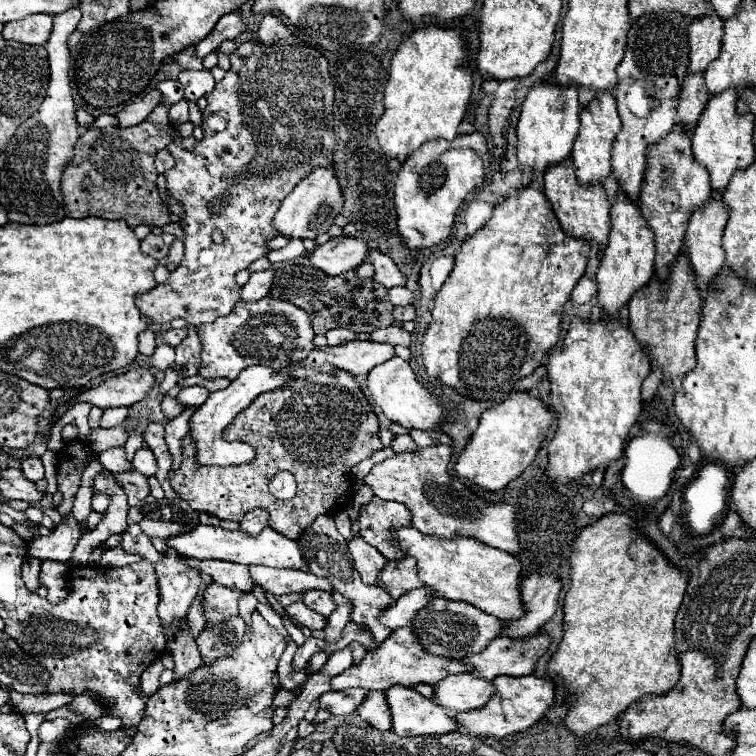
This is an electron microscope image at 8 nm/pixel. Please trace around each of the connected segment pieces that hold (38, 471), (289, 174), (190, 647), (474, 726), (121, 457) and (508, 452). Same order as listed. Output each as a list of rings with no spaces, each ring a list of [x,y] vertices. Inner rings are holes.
[[[33,453],[23,455],[23,457],[19,459],[19,463],[21,463],[23,475],[25,475],[29,481],[37,483],[39,479],[43,479],[43,463],[41,463],[41,459],[39,459],[37,455],[33,455]]]
[[[265,13],[257,33],[241,43],[231,55],[231,69],[215,89],[205,95],[207,106],[203,110],[203,141],[193,151],[181,147],[181,135],[175,131],[173,143],[167,147],[177,161],[173,171],[167,171],[167,189],[171,197],[185,209],[179,225],[187,233],[185,259],[171,273],[167,285],[157,285],[153,291],[137,297],[137,307],[143,315],[149,315],[153,323],[169,323],[177,317],[199,327],[213,323],[217,317],[229,315],[239,301],[241,287],[235,283],[235,275],[247,269],[255,259],[269,253],[267,241],[279,233],[273,229],[273,217],[281,201],[293,191],[293,187],[309,175],[315,167],[333,163],[333,101],[335,85],[329,73],[329,61],[313,45],[301,41],[277,13]],[[213,229],[225,233],[225,243],[215,245],[211,241]]]
[[[187,631],[179,633],[175,639],[169,639],[167,651],[173,655],[173,661],[175,661],[173,671],[175,671],[177,679],[189,675],[191,671],[201,667],[201,663],[203,663],[201,655],[199,655],[199,649],[195,645],[195,639]]]
[[[497,677],[493,679],[493,685],[497,689],[497,695],[483,707],[481,711],[467,711],[457,713],[457,725],[461,727],[461,733],[469,735],[485,735],[485,737],[505,737],[519,731],[529,729],[537,721],[541,721],[549,709],[555,703],[555,685],[549,679],[543,677]]]
[[[123,447],[107,449],[107,451],[99,453],[99,459],[101,459],[101,465],[111,473],[129,473],[129,471],[133,471],[133,465],[131,465],[131,461],[127,461]]]
[[[517,391],[503,403],[483,411],[479,427],[455,463],[457,475],[481,485],[487,491],[499,491],[509,485],[535,459],[541,443],[547,439],[555,413],[529,391]]]

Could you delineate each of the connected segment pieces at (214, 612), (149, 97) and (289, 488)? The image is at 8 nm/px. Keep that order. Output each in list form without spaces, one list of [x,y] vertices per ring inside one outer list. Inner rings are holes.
[[[209,583],[205,589],[207,623],[219,623],[223,621],[223,617],[231,617],[233,613],[237,613],[237,599],[241,595],[241,591],[221,587],[219,583]]]
[[[157,89],[149,90],[141,99],[137,99],[135,103],[131,103],[127,109],[123,109],[121,113],[117,113],[117,119],[121,123],[121,127],[131,127],[137,125],[141,121],[145,121],[149,117],[149,113],[161,103],[161,93]]]
[[[277,473],[271,481],[269,481],[269,491],[277,497],[277,499],[291,499],[297,491],[295,479],[291,473]]]

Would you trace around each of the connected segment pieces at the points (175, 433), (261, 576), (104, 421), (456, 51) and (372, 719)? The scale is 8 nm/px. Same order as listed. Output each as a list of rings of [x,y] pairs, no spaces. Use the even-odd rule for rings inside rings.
[[[187,407],[179,417],[171,419],[165,425],[165,441],[169,445],[169,453],[171,455],[177,455],[177,461],[173,461],[171,471],[173,469],[179,469],[181,467],[181,461],[183,461],[183,439],[185,439],[185,433],[187,433],[189,415],[193,415],[193,407]]]
[[[253,565],[249,569],[253,579],[267,591],[273,591],[277,597],[285,593],[303,593],[309,589],[321,589],[327,593],[333,591],[333,585],[327,579],[317,577],[309,571],[303,573],[297,569],[273,569],[265,565]]]
[[[119,407],[119,409],[105,409],[101,417],[101,427],[115,427],[121,425],[129,415],[129,407]]]
[[[423,25],[397,47],[385,87],[385,113],[375,129],[377,141],[387,155],[411,155],[425,141],[457,135],[473,89],[473,75],[463,67],[465,63],[465,37],[453,27]]]
[[[373,691],[369,693],[369,699],[359,707],[357,711],[363,721],[367,721],[371,727],[379,731],[389,731],[393,727],[391,723],[391,709],[385,699],[383,691]]]

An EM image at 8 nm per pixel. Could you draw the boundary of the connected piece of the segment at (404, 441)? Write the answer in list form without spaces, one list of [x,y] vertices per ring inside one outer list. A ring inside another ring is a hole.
[[[397,435],[395,437],[395,443],[393,443],[393,449],[397,453],[403,453],[403,451],[409,451],[409,453],[415,453],[419,451],[419,447],[413,443],[413,439],[409,435]]]

